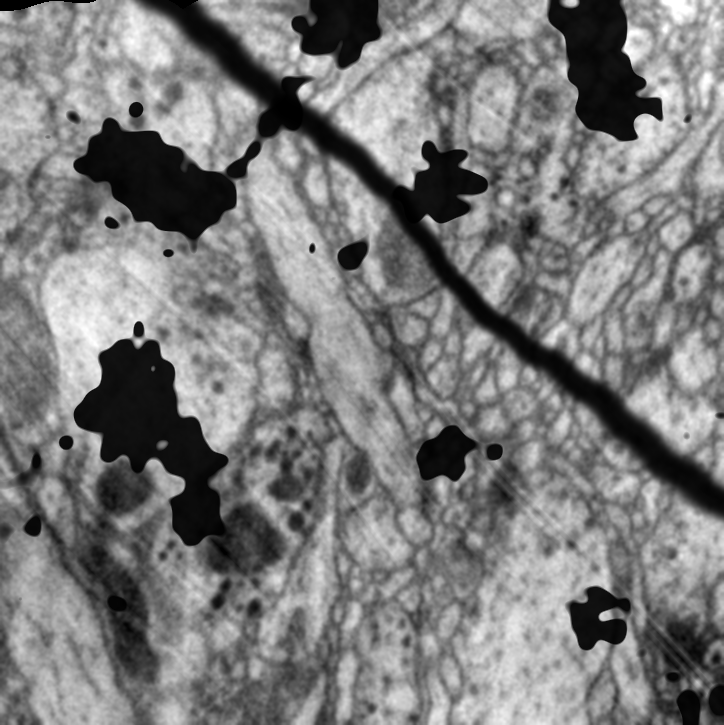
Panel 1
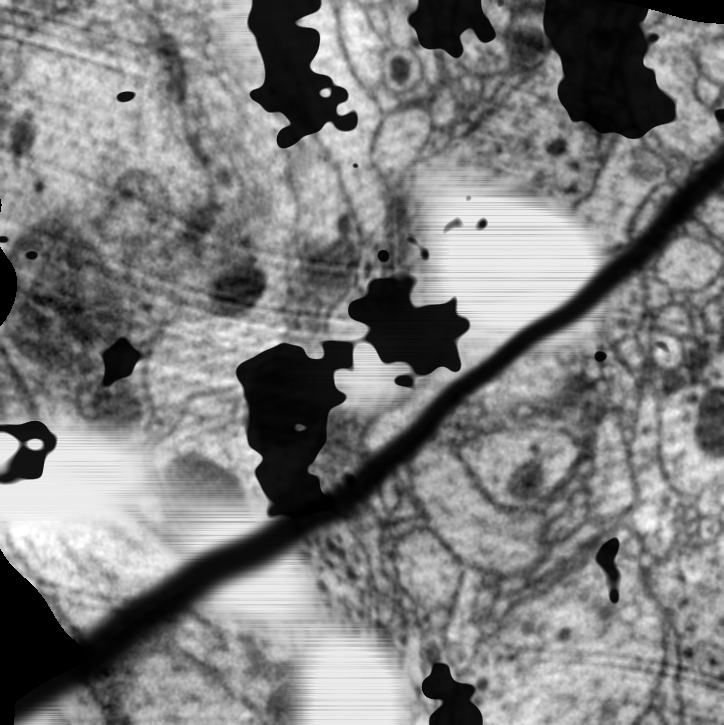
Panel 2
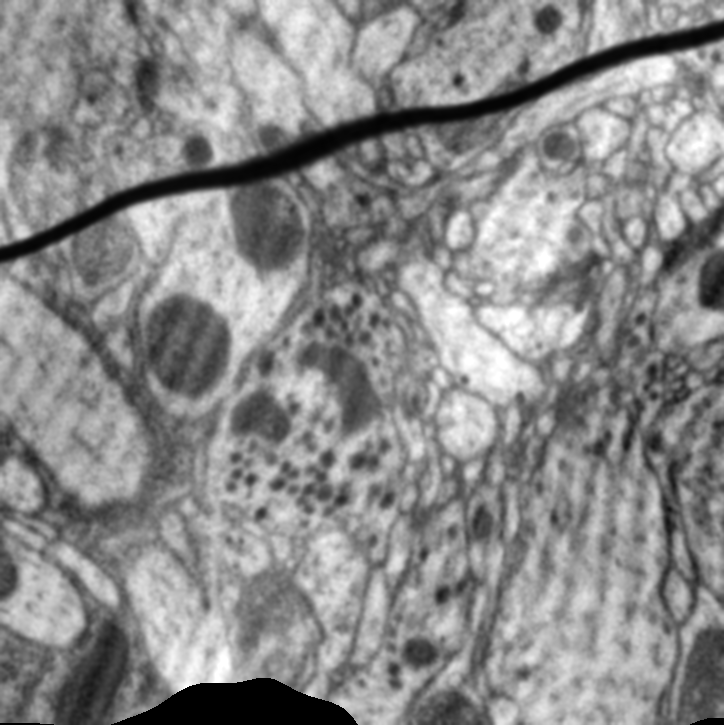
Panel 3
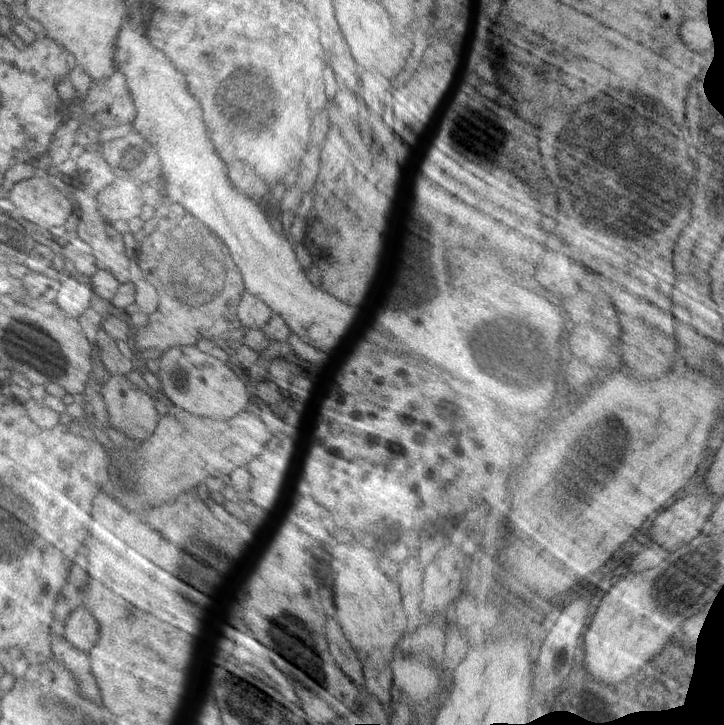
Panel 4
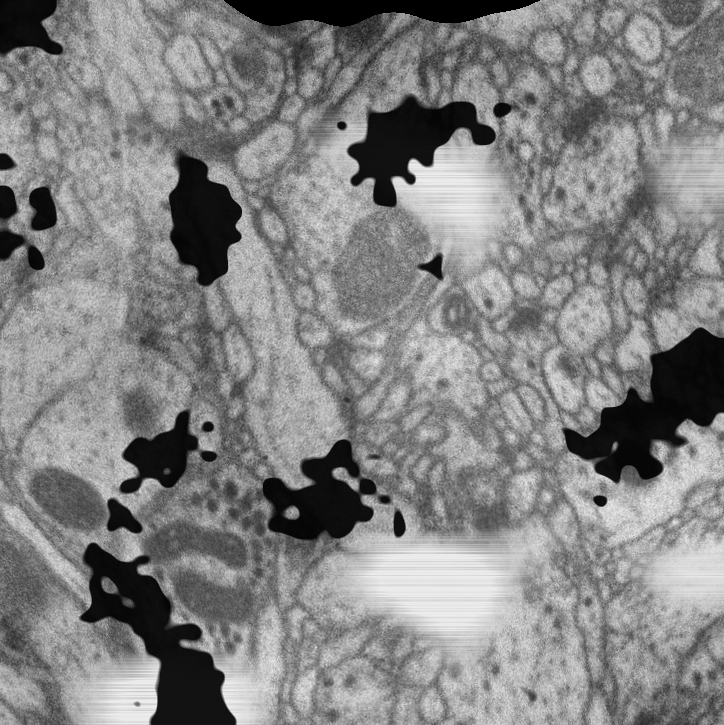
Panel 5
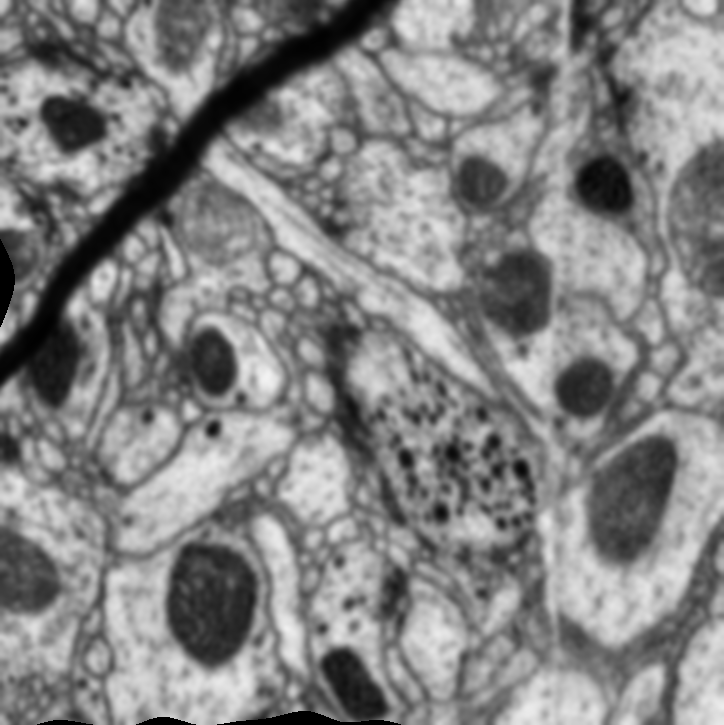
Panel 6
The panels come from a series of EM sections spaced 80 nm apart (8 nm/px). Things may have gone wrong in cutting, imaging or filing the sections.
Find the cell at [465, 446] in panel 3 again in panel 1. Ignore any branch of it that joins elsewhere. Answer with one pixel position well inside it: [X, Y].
[373, 537]

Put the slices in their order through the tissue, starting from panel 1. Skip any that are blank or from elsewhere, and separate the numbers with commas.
1, 5, 3, 2, 4, 6

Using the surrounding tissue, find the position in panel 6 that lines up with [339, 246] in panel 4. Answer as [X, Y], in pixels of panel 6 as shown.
[376, 223]

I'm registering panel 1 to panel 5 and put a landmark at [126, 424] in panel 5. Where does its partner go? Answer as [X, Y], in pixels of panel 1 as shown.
[202, 387]

